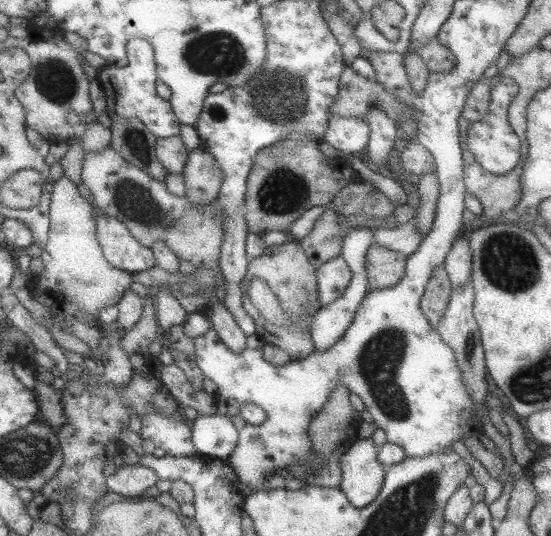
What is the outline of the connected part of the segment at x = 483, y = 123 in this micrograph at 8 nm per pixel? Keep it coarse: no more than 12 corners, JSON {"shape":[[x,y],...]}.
{"shape":[[510,77],[492,87],[487,114],[471,124],[467,147],[487,172],[519,166],[519,139],[507,122],[517,93]]}

